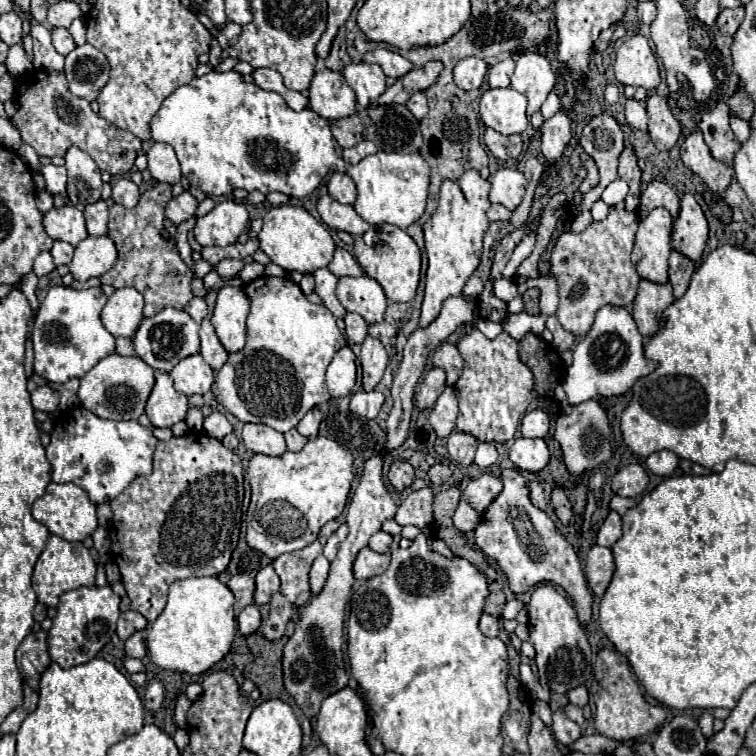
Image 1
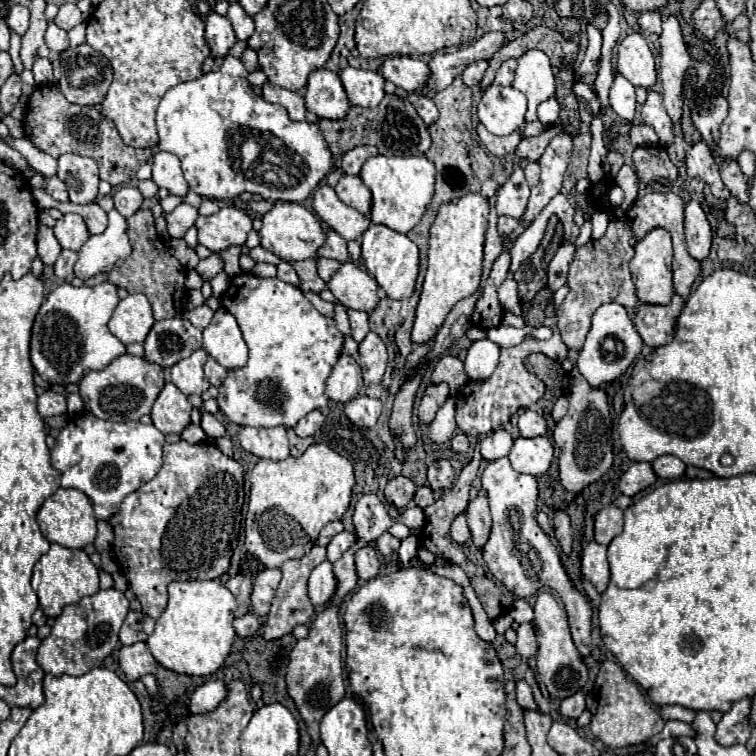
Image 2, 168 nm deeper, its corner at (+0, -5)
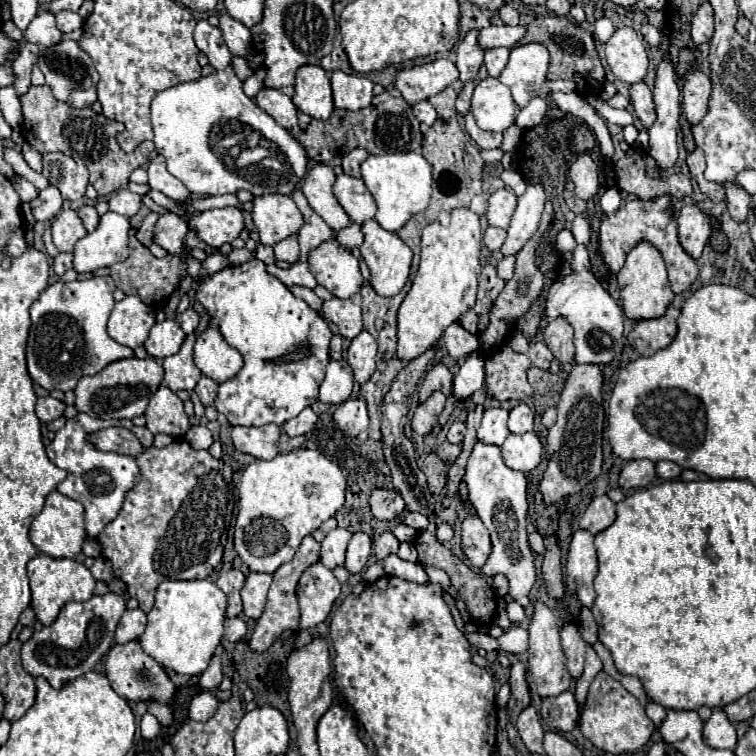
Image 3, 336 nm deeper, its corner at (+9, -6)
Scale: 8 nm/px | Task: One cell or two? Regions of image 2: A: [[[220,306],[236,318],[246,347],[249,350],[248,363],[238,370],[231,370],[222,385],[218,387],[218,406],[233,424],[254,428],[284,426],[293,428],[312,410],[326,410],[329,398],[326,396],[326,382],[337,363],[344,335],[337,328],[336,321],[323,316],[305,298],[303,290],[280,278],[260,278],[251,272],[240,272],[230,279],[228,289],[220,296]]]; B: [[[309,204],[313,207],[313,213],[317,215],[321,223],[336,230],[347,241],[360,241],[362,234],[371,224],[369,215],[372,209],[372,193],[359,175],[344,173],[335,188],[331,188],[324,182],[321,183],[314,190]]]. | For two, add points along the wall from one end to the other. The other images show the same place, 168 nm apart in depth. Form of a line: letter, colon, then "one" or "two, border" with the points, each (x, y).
A: one
B: two, border (335, 188), (335, 193), (342, 201), (368, 217)

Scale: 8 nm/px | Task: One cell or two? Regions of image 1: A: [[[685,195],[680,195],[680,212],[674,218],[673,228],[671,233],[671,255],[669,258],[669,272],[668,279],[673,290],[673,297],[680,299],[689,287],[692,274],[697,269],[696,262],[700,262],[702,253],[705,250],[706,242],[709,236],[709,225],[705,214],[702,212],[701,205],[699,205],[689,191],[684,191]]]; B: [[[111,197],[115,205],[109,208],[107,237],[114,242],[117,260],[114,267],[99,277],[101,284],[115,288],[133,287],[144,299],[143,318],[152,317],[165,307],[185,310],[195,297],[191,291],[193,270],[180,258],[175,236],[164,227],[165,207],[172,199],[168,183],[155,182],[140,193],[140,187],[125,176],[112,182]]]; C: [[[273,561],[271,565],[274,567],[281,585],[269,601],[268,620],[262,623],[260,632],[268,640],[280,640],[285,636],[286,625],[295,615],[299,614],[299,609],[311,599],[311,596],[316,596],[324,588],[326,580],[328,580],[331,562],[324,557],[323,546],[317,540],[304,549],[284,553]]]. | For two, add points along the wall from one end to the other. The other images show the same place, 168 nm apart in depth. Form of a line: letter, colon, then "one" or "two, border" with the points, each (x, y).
A: two, border (672, 250), (681, 252), (695, 262)
B: two, border (141, 193), (137, 203), (130, 208), (118, 202), (115, 203)
C: two, border (322, 554), (311, 563), (308, 572), (311, 595)

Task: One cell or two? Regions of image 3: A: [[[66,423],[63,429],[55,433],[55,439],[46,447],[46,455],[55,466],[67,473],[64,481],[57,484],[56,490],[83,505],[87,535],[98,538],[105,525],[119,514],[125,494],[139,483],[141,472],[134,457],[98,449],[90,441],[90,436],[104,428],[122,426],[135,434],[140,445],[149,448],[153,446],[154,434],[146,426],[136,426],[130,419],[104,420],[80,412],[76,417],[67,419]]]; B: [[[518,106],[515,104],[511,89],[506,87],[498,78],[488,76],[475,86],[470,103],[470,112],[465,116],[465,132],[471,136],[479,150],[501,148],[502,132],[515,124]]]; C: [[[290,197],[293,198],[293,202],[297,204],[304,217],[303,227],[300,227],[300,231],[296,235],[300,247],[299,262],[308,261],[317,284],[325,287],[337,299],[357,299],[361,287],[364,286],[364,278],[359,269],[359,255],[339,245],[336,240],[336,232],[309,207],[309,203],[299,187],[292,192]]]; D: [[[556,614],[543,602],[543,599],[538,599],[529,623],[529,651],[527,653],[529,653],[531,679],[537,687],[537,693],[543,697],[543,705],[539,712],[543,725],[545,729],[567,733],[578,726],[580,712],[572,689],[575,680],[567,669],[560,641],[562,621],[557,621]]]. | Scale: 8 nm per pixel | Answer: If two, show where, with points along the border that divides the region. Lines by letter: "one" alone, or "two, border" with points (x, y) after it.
A: one
B: two, border (471, 112), (474, 121), (479, 127), (485, 130), (501, 132)
C: two, border (335, 240), (327, 239), (321, 243), (307, 256), (308, 260)
D: two, border (571, 689), (557, 694), (543, 699)

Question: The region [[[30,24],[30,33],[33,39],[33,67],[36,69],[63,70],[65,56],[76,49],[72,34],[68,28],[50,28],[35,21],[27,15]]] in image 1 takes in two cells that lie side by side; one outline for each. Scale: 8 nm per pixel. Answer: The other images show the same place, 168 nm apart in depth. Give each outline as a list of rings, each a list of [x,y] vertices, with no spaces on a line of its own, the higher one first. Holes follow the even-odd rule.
[[[27,15],[30,24],[30,33],[33,39],[33,67],[36,69],[63,70],[65,56],[56,52],[51,42],[50,28],[35,21],[31,15]]]
[[[65,27],[52,28],[51,42],[56,52],[61,56],[67,56],[77,46],[72,34]]]

